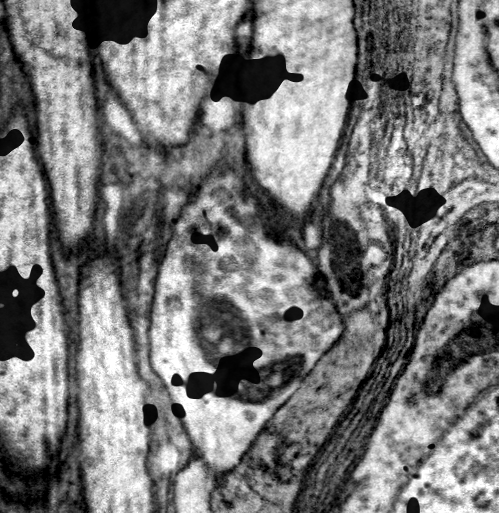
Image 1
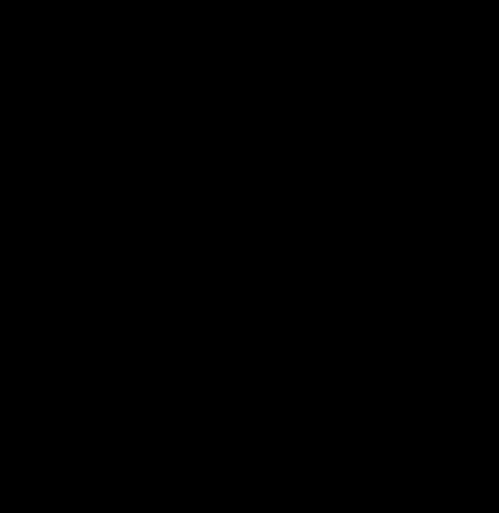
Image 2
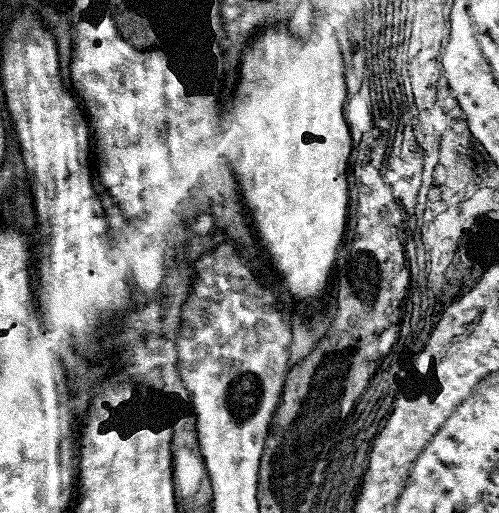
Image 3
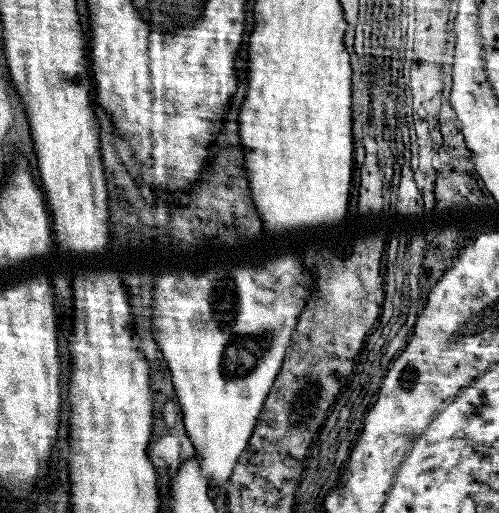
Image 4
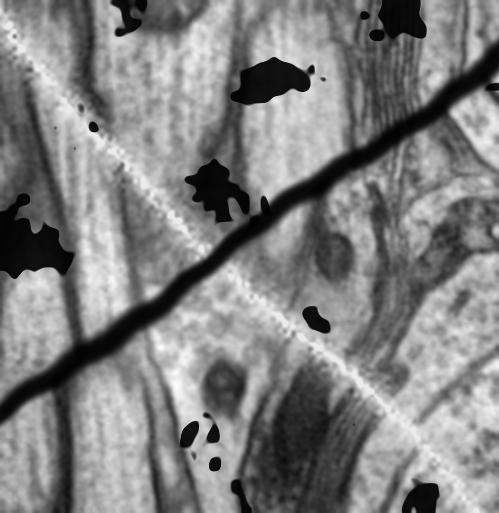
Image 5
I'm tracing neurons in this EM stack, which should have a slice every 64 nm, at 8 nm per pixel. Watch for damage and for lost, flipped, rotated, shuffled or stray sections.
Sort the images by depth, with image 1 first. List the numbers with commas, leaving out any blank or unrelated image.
1, 4, 5, 3

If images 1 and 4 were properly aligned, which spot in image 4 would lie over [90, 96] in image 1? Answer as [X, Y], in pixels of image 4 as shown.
[89, 116]

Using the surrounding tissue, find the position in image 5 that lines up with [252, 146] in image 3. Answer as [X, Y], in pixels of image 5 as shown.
[255, 167]

